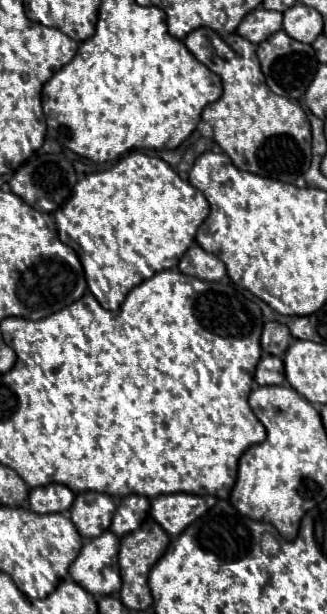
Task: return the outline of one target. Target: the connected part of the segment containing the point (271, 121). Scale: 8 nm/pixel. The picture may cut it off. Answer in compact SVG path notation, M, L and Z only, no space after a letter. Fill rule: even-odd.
M199 27L199 29L191 31L185 37L185 45L203 65L207 65L223 81L223 95L215 103L209 103L203 109L201 119L213 127L215 141L231 157L233 165L243 171L261 175L261 177L271 177L271 179L277 179L283 183L295 183L295 179L309 169L311 125L307 121L305 111L301 109L301 105L297 101L289 101L287 97L279 97L265 85L265 77L259 69L259 61L255 55L255 45L251 41L239 37L237 33L221 37L219 33L215 33L209 27Z

